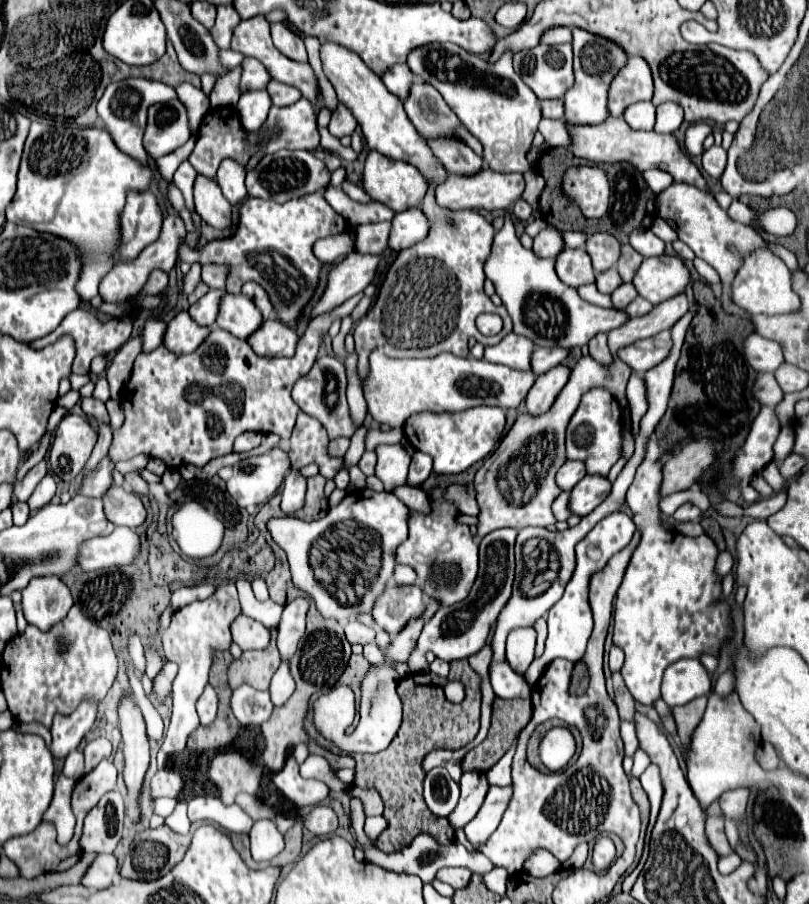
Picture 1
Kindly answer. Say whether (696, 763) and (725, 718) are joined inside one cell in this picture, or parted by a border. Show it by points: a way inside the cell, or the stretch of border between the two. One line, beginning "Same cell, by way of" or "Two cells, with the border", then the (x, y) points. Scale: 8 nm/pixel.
Same cell, by way of (706, 740)

